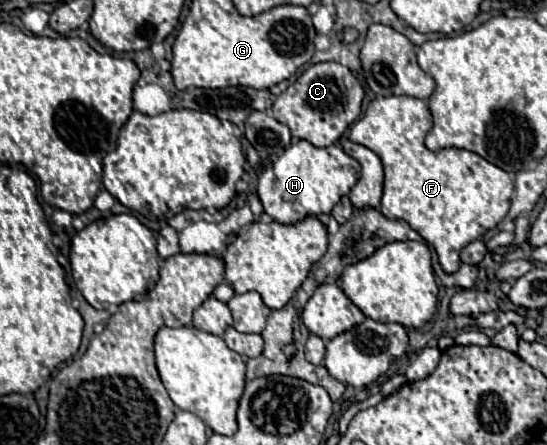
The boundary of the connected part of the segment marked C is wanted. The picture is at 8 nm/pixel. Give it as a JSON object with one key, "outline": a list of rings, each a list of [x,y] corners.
{"outline":[[[335,61],[315,63],[275,99],[271,113],[279,123],[291,129],[293,137],[305,139],[315,147],[329,147],[345,133],[351,123],[359,119],[363,97],[365,89],[349,71],[349,67]]]}

